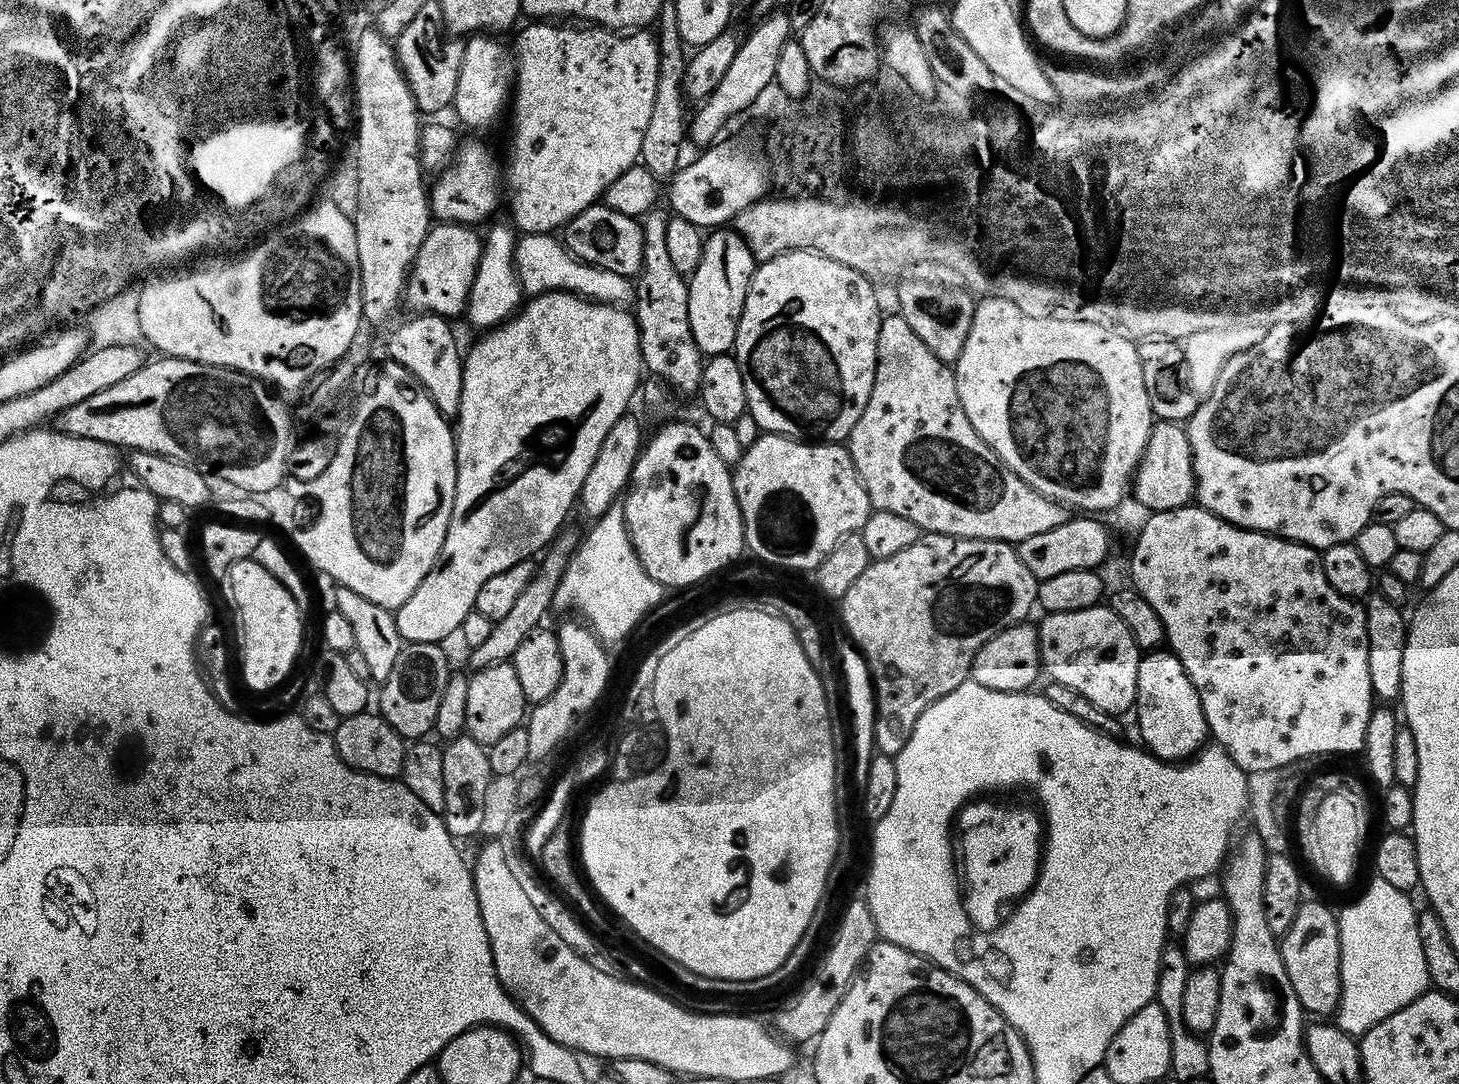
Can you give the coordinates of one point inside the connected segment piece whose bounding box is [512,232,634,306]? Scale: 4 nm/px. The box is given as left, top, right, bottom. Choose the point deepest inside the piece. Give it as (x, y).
(542, 265)

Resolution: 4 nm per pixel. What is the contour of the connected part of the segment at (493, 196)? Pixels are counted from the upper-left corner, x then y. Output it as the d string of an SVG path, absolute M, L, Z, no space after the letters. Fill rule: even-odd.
M476 140L461 143L454 159L437 176L440 177L430 184L430 207L437 221L476 226L479 220L486 219L495 210L496 199L500 196L500 180L486 145Z

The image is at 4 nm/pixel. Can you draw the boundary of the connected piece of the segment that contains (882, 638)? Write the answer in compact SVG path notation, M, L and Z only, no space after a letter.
M930 532L922 534L914 546L909 546L907 550L902 550L899 554L894 554L891 558L873 560L866 570L862 570L862 575L846 590L844 599L839 601L840 620L844 623L844 628L848 631L848 636L854 648L864 657L868 664L869 674L872 679L872 689L875 692L875 724L873 726L874 748L881 756L895 757L910 742L910 734L922 714L922 710L934 703L938 698L950 694L958 686L962 686L964 680L969 679L972 671L972 663L976 657L976 652L990 638L994 638L1002 630L1006 630L1015 624L1025 623L1029 619L1032 608L1037 607L1036 586L1038 581L1026 566L1022 566L1022 558L1018 558L1015 547L1007 544L1005 540L975 540L974 538L958 538L957 536L947 536Z

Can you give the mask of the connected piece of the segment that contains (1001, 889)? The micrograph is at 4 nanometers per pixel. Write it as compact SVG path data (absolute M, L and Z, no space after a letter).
M976 798L964 805L958 813L958 856L964 859L962 864L962 903L964 913L970 918L973 928L977 930L991 930L1000 923L1009 906L1015 905L1023 896L1030 891L1036 881L1036 876L1040 872L1040 858L1044 847L1044 822L1041 813L1037 811L1031 803L1028 804L1007 804L1000 798Z

